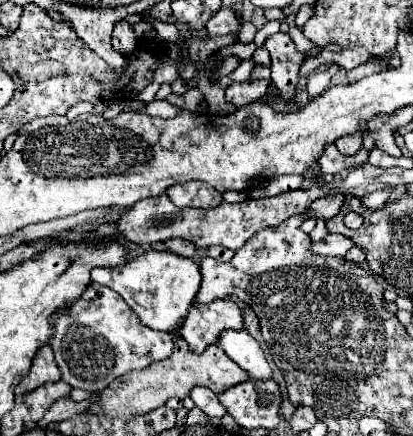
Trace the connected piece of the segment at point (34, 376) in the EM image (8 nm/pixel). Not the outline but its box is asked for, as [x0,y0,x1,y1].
[16,345,60,395]

